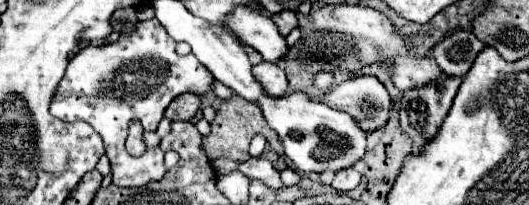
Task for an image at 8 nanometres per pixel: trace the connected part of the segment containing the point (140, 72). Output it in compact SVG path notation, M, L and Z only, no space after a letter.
M148 19L140 21L132 33L122 35L118 41L106 47L86 47L70 59L66 75L52 97L50 113L62 121L88 121L94 127L94 131L104 139L114 185L146 187L164 177L164 151L156 147L148 149L142 157L128 155L124 149L128 123L138 119L144 131L156 131L172 99L188 91L206 95L212 91L214 81L214 75L196 59L194 53L184 57L176 53L176 41L170 39L158 19Z

